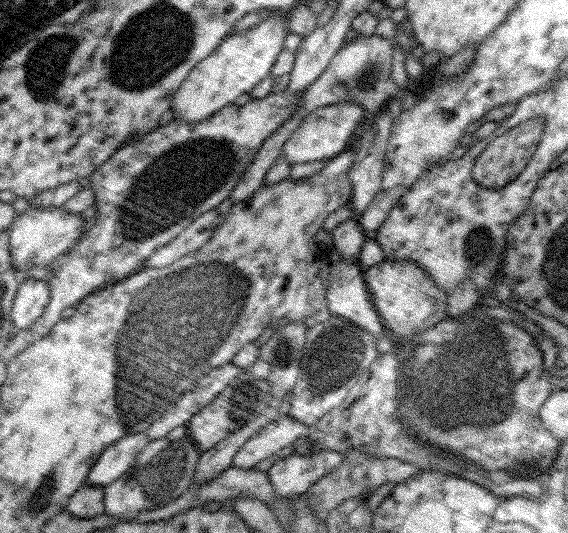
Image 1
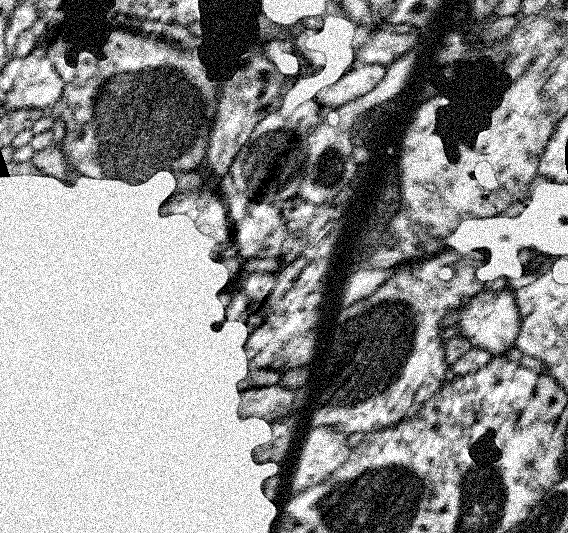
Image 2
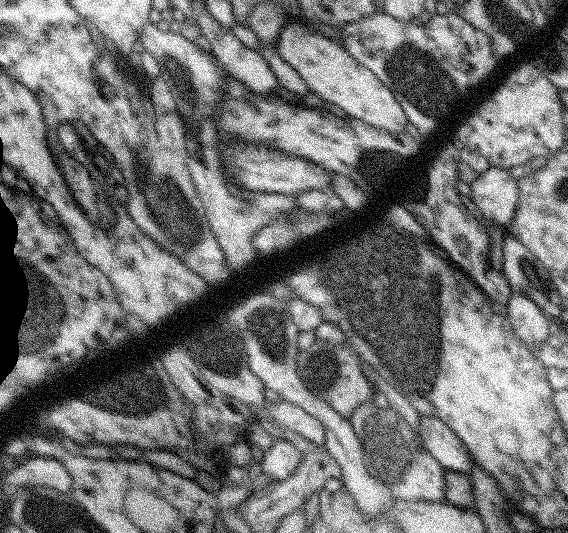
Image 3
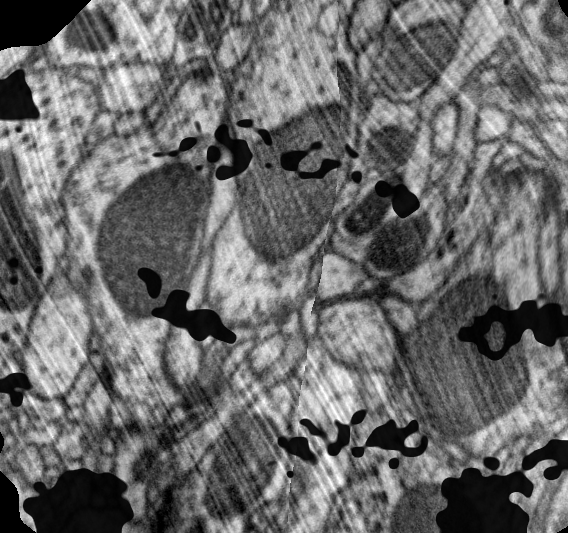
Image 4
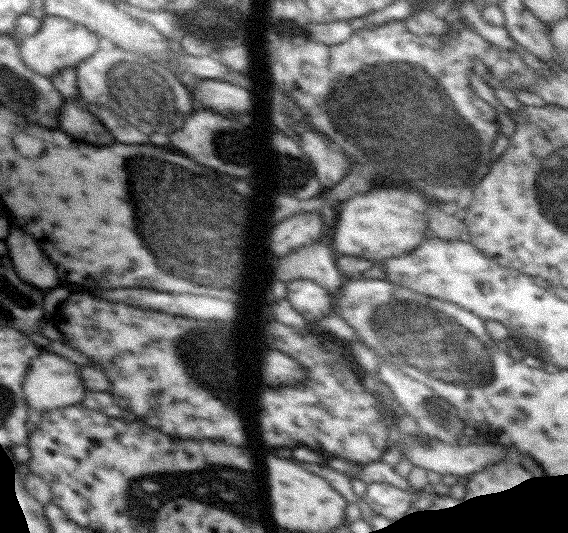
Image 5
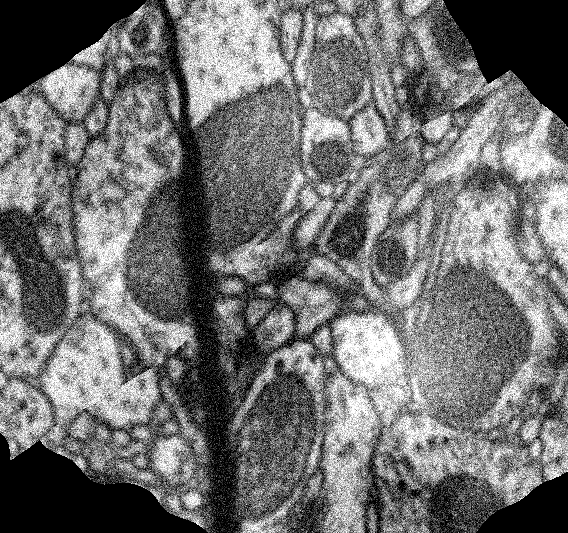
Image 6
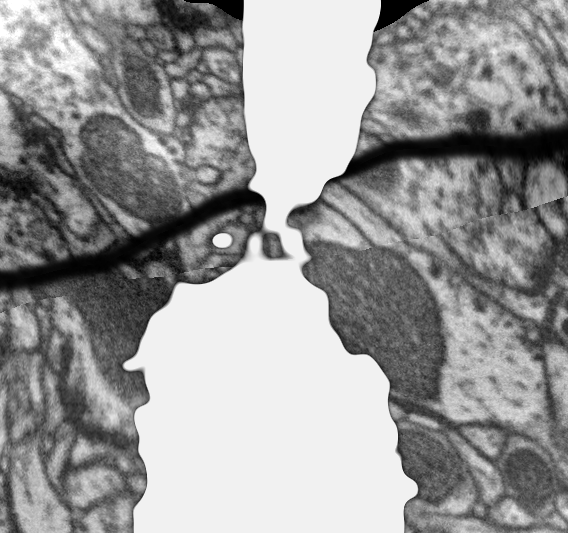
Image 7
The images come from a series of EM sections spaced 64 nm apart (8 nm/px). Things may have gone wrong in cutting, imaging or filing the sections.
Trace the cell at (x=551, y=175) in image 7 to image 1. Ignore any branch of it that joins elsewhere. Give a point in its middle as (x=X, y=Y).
(x=41, y=236)

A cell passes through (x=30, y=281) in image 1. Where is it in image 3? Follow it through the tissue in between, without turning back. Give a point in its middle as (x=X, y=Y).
(x=530, y=325)

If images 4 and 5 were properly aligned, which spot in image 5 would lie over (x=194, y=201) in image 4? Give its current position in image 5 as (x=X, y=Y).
(x=222, y=331)

